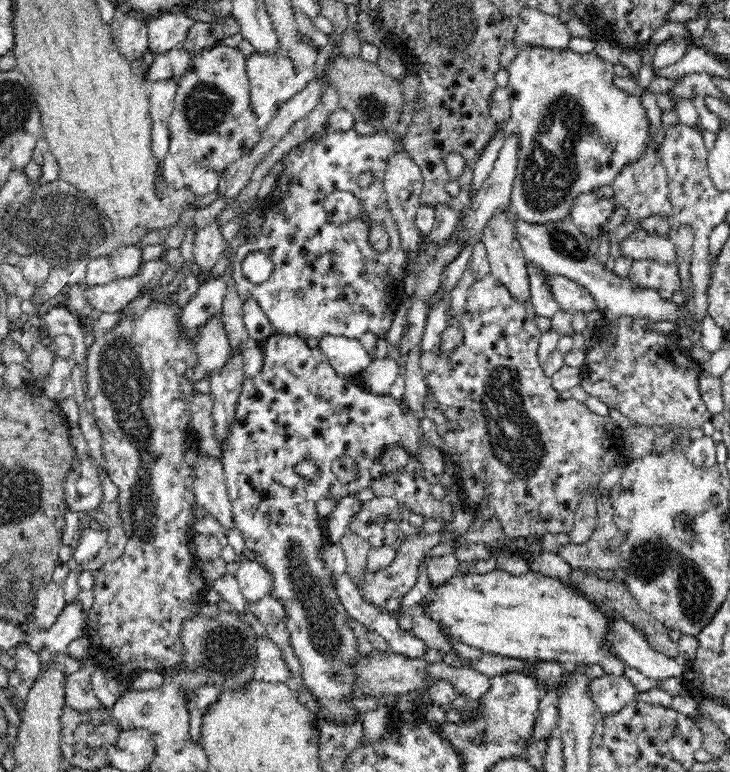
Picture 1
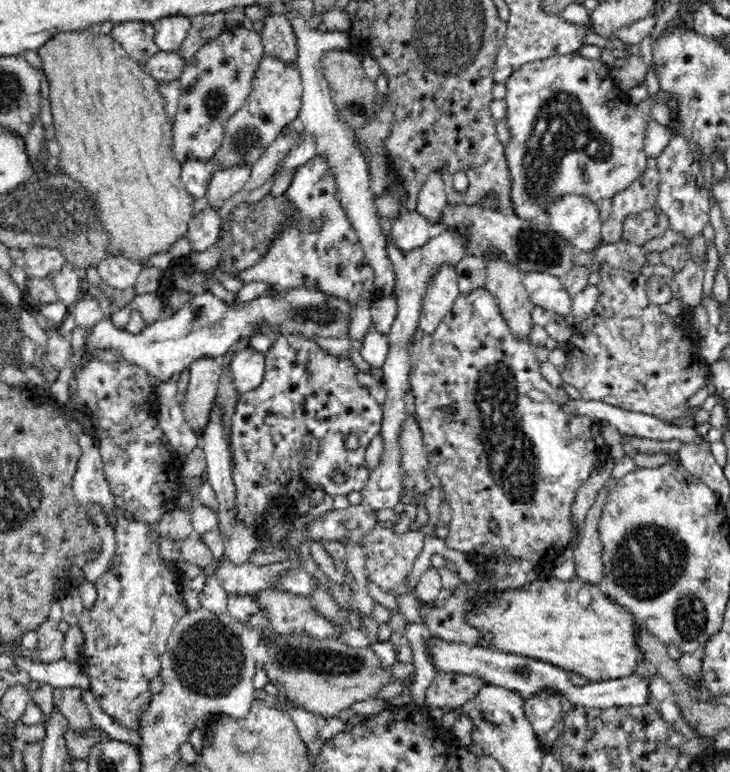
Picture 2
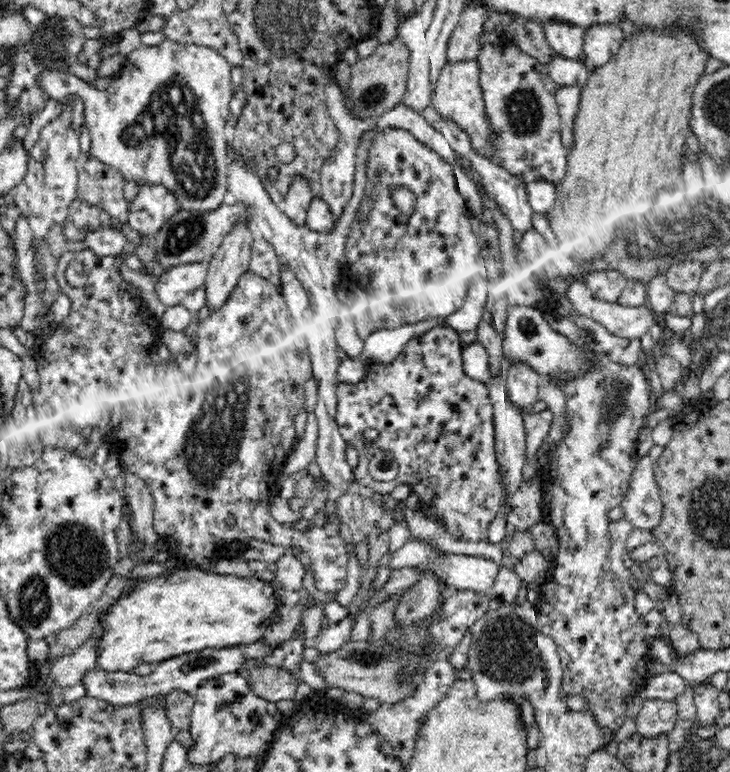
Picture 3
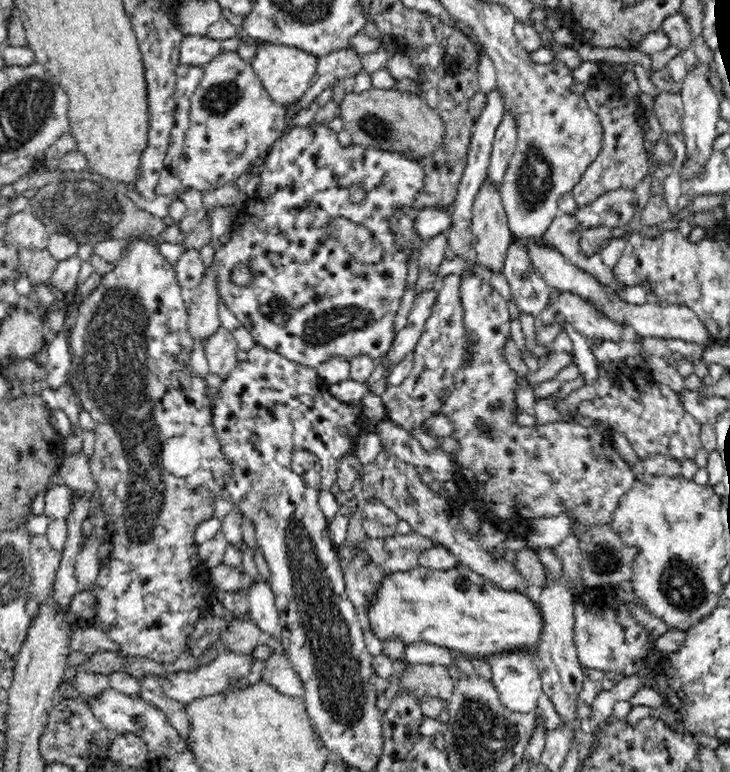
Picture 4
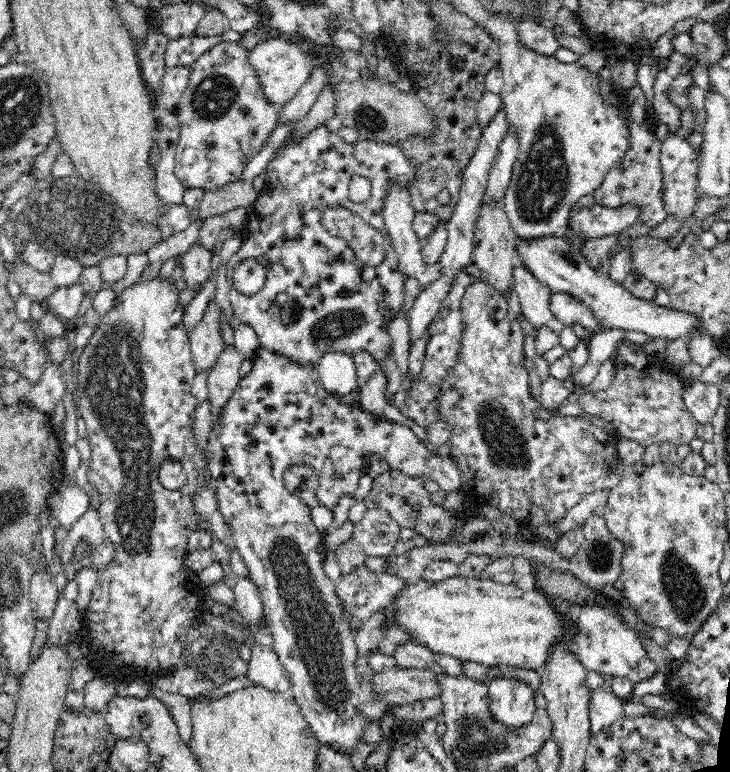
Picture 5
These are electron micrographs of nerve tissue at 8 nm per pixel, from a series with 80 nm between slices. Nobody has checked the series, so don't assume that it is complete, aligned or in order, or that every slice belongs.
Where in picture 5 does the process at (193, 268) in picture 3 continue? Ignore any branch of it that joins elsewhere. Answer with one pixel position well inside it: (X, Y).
(567, 309)

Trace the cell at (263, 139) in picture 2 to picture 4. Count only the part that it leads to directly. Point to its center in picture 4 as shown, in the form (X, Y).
(286, 73)

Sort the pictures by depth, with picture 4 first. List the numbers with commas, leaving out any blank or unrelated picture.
4, 5, 1, 3, 2

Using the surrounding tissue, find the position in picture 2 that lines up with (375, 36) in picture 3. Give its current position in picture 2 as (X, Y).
(357, 50)

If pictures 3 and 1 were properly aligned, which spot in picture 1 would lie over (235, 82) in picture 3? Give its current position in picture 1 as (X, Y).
(505, 87)

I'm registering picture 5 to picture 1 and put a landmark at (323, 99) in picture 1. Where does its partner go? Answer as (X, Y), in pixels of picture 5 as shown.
(315, 108)

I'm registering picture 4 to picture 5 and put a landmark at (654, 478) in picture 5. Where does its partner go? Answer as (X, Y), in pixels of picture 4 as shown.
(663, 485)

